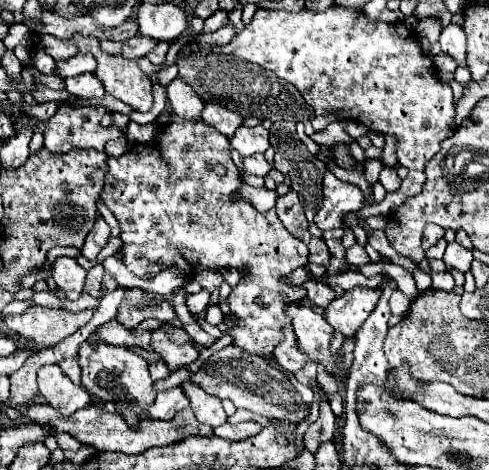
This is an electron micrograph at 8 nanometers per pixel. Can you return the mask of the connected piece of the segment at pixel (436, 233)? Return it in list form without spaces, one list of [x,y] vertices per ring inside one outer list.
[[[430,223],[430,225],[424,229],[422,247],[424,247],[424,249],[428,249],[428,247],[432,247],[434,243],[438,243],[442,237],[444,237],[444,229],[442,229],[442,227],[438,227],[438,225],[432,225],[432,223]]]

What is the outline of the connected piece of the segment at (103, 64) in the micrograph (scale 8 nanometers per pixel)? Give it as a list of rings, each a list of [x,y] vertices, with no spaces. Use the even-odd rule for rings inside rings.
[[[94,53],[98,67],[94,75],[102,81],[108,95],[124,101],[132,109],[150,111],[152,107],[152,81],[140,71],[138,63],[122,55]]]

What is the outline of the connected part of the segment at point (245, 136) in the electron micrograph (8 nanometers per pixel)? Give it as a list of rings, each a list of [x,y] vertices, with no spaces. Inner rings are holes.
[[[262,125],[260,127],[240,127],[240,131],[232,135],[230,143],[238,153],[244,153],[244,157],[254,155],[254,153],[264,153],[270,147],[268,131]]]

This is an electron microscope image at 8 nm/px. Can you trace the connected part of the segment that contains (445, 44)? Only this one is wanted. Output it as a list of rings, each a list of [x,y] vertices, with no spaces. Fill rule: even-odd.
[[[450,23],[440,35],[440,47],[446,55],[454,57],[460,67],[466,67],[466,35],[460,25]]]

